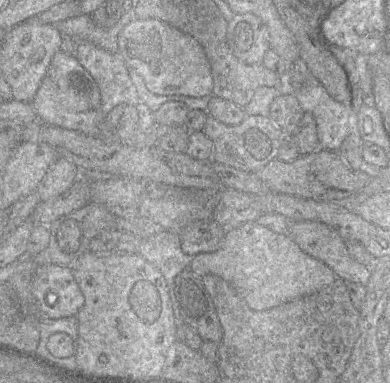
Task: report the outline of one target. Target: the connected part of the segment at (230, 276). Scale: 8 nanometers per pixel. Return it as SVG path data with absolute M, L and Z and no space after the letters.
M256 221L228 228L222 247L213 252L203 252L195 255L190 267L201 276L213 274L229 282L243 297L247 305L255 311L269 310L311 295L332 284L337 279L331 268L305 253L289 236L274 232Z

